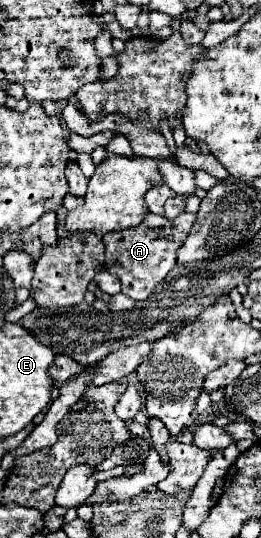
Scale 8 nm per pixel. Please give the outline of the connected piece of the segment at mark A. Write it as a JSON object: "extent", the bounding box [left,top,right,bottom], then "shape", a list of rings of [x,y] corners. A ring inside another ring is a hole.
{"extent":[103,213,195,301],"shape":[[[145,213],[145,219],[125,231],[115,231],[115,233],[105,233],[103,243],[105,243],[105,267],[109,273],[117,275],[121,279],[121,293],[131,297],[133,301],[143,301],[151,295],[151,291],[167,277],[167,273],[175,267],[177,263],[177,249],[185,243],[189,229],[195,223],[193,213],[183,213],[177,215],[175,219],[167,221],[165,217],[157,217],[153,213]]]}

